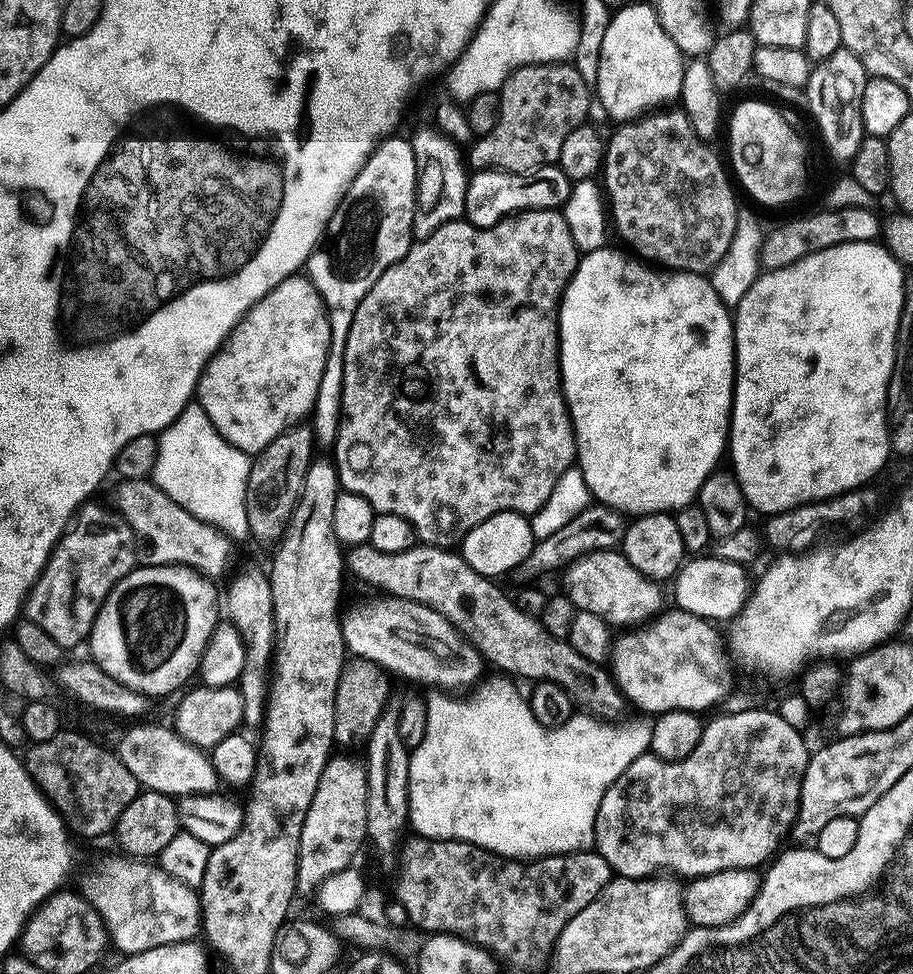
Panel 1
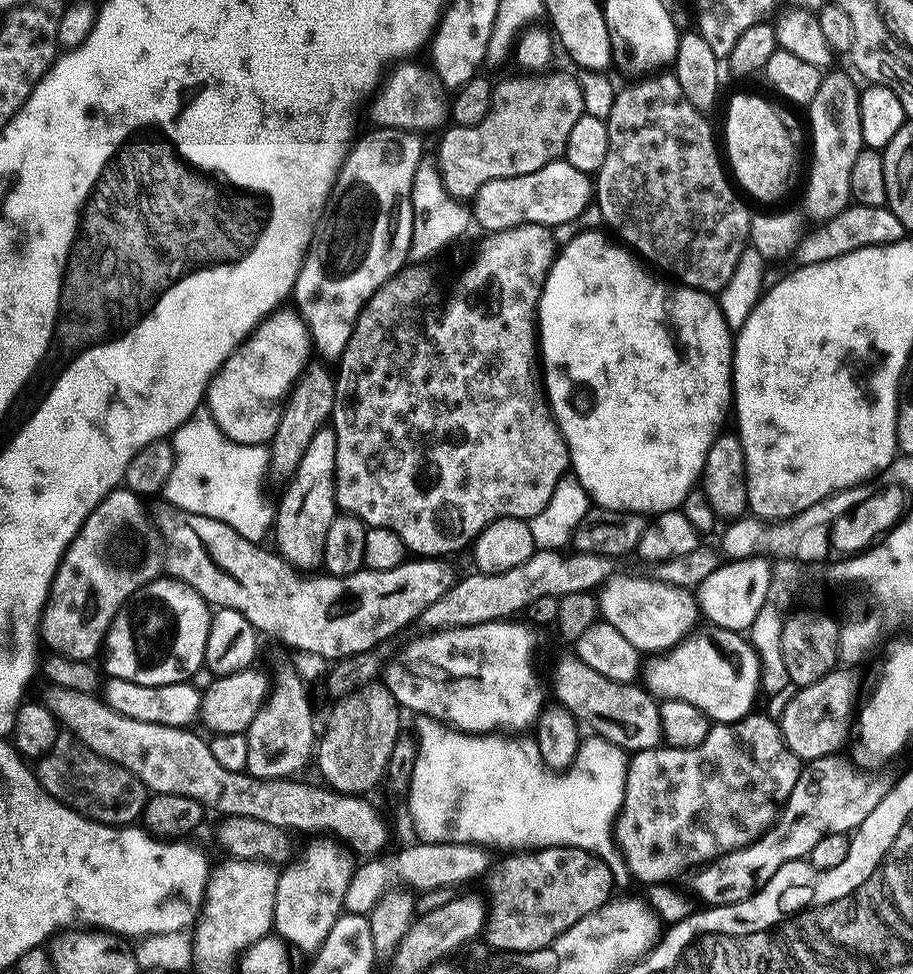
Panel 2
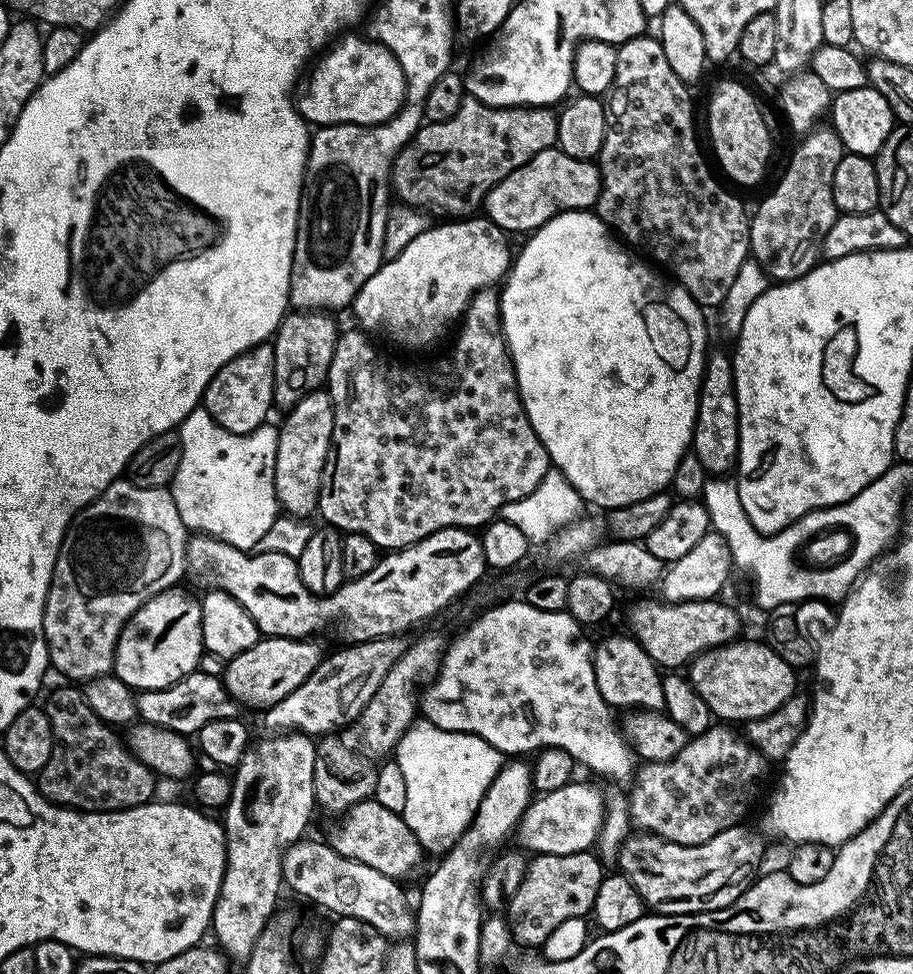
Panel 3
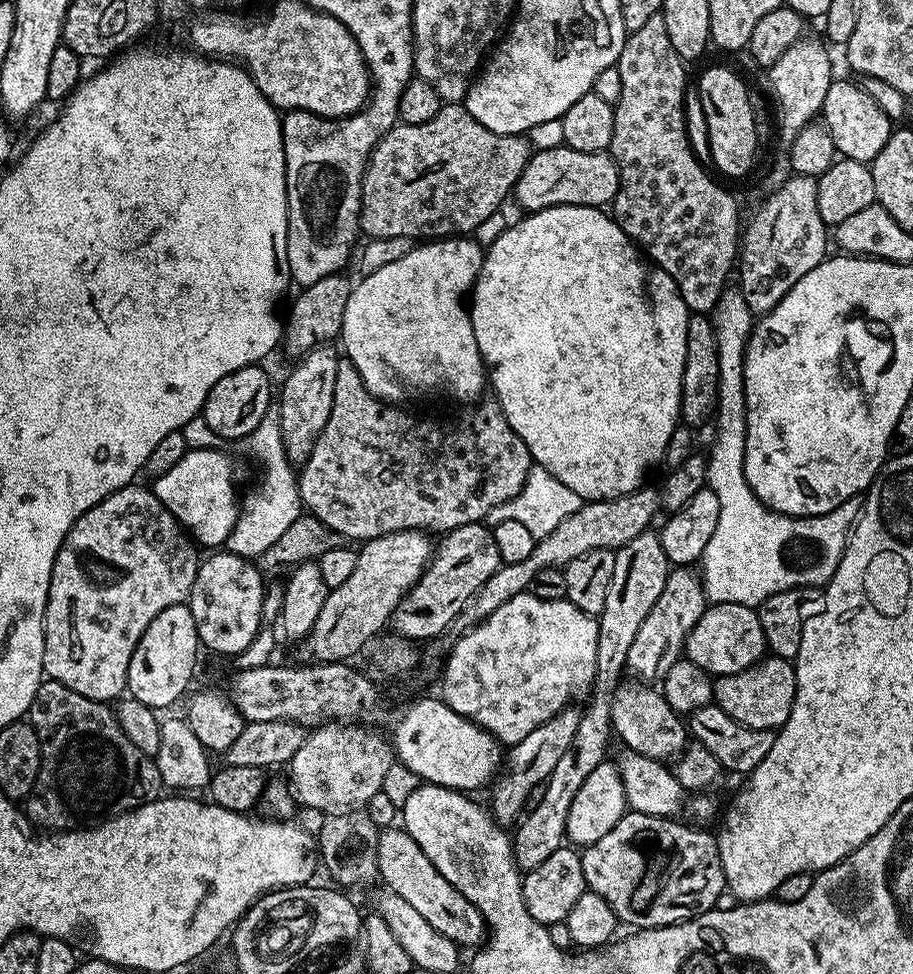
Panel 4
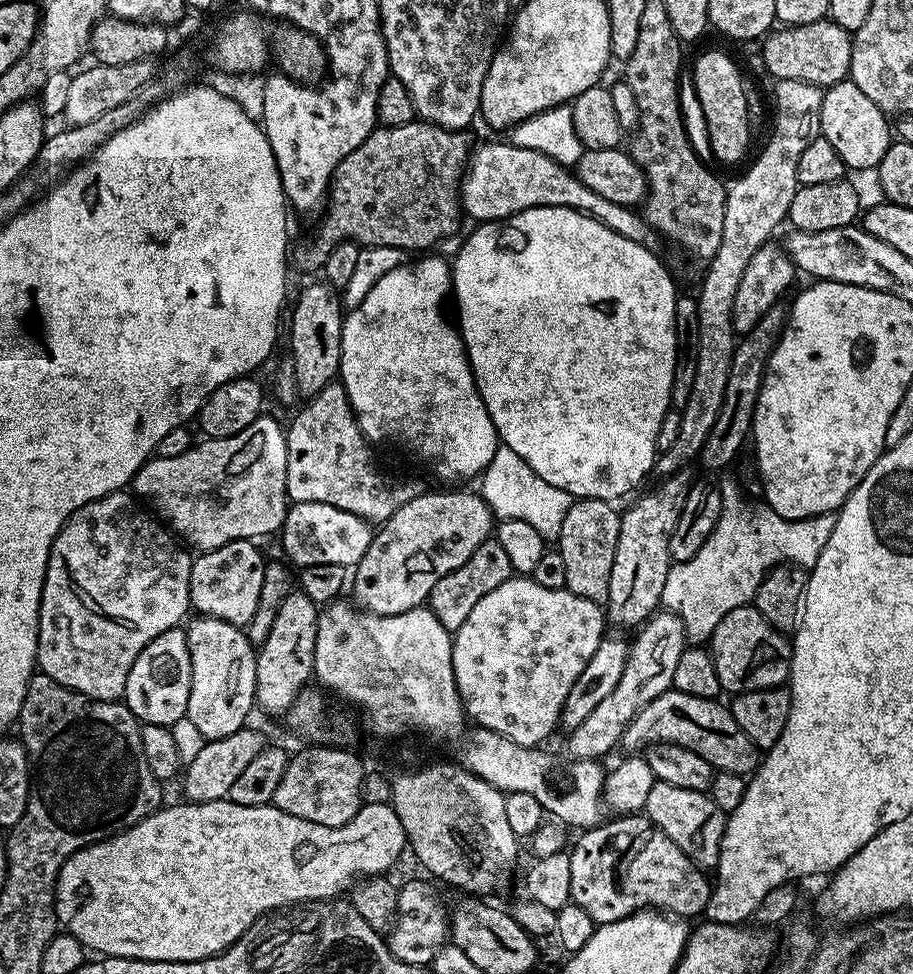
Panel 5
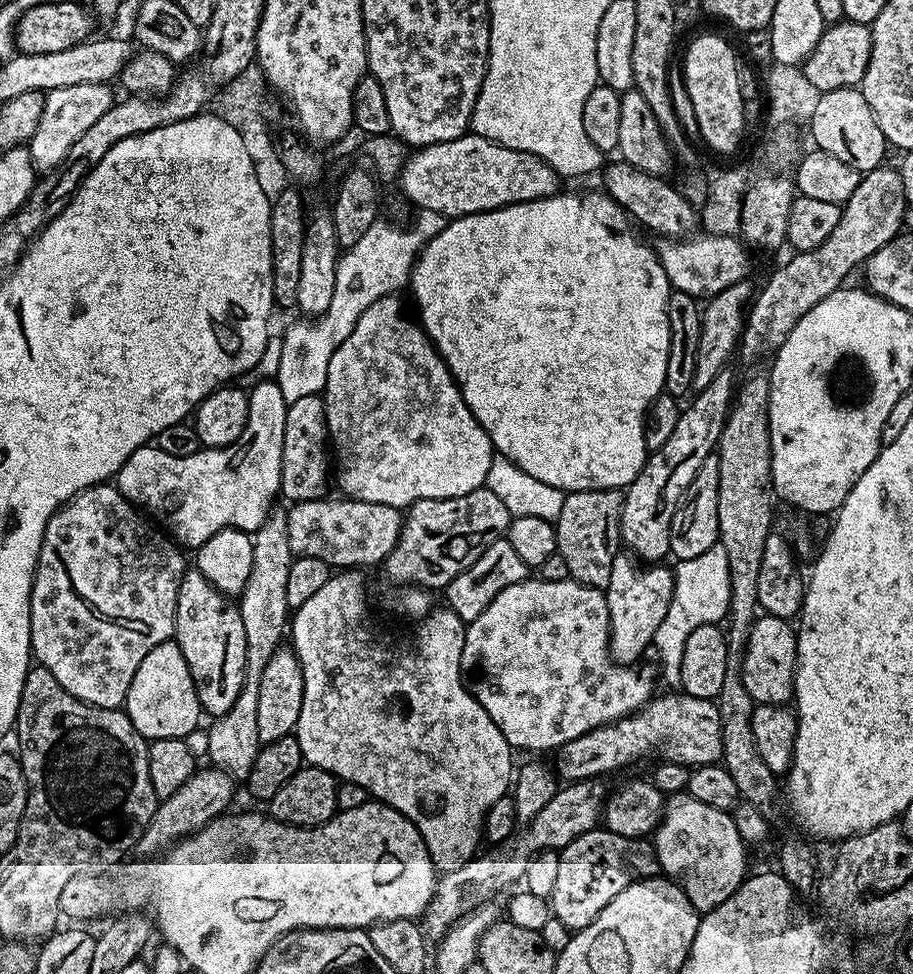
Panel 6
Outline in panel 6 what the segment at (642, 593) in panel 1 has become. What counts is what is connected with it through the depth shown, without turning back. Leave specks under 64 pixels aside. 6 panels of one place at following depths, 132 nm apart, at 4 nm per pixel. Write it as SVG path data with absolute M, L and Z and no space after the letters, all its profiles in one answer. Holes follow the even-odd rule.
M767 614L757 615L745 643L740 676L756 704L787 705L793 699L796 690L796 632L789 621Z

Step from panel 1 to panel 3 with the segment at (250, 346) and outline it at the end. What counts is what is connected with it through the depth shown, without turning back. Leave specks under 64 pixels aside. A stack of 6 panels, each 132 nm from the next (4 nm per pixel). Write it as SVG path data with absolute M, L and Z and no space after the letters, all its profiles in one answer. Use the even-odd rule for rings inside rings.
M271 343L257 344L251 352L236 356L206 386L202 406L226 430L234 434L254 431L269 419L268 411L273 411L274 394L274 350Z

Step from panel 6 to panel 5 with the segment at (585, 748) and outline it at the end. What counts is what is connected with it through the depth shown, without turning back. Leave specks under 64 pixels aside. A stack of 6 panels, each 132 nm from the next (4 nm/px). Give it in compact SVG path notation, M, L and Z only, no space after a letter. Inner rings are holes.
M675 690L663 692L658 698L654 698L636 717L626 726L626 730L620 738L623 747L634 748L630 750L640 750L645 746L651 746L657 742L662 744L677 744L686 750L694 750L698 758L706 758L710 766L716 772L729 772L747 777L755 772L758 763L758 749L750 738L746 738L746 730L734 722L731 707L720 705L719 699L707 700L706 698L694 698L694 694L682 694Z

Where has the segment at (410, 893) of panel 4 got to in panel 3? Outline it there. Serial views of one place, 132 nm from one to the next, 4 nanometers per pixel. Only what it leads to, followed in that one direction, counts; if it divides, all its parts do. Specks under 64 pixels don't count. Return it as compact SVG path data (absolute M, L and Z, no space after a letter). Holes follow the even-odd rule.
M374 798L358 802L349 812L339 817L340 825L332 832L330 843L332 849L346 858L354 858L366 866L374 866L374 870L380 871L393 878L408 876L420 864L422 849L420 840L406 826L403 815L394 810L386 810Z

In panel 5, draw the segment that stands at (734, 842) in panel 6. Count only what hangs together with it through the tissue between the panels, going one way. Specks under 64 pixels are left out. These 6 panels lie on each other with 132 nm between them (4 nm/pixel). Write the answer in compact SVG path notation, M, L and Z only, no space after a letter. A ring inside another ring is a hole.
M655 781L648 794L644 812L648 819L659 827L661 832L666 833L697 865L706 870L715 869L720 857L726 816L718 806L714 806L711 795Z

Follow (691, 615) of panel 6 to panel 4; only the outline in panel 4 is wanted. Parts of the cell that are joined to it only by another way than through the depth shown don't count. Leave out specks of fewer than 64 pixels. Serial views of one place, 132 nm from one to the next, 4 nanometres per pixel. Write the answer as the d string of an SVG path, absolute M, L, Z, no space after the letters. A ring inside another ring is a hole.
M725 287L723 294L718 298L716 307L710 313L710 319L716 331L716 345L718 346L718 398L714 413L716 424L716 437L706 451L708 465L708 478L706 487L714 490L718 497L718 526L714 526L714 534L710 542L706 542L706 550L700 559L701 584L709 605L714 604L745 604L748 608L756 608L763 600L779 592L791 588L809 590L819 589L827 585L828 579L838 570L838 562L844 553L845 543L851 533L857 516L860 515L862 503L860 496L852 496L842 506L830 510L821 516L805 516L797 518L784 516L767 508L750 490L744 473L744 455L746 454L746 394L744 393L744 351L748 348L748 340L752 336L754 327L754 314L750 306L746 306L746 298L742 298L739 287ZM797 536L800 540L813 540L820 547L820 556L816 556L805 568L791 568L784 561L784 544L788 544Z

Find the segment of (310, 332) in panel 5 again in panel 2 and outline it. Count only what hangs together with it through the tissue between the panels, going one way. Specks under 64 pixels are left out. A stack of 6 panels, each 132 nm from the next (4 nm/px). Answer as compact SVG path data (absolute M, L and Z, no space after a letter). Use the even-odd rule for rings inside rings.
M321 426L310 438L292 469L292 475L284 488L280 508L274 512L274 536L281 556L297 570L312 570L321 563L324 554L326 530L336 515L336 435L331 426Z

